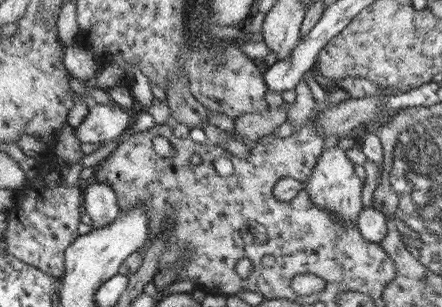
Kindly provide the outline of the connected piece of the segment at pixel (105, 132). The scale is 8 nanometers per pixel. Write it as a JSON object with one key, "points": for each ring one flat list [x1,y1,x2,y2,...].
{"points":[[114,102,91,103,74,132,80,144,112,142,129,126,127,111]]}

